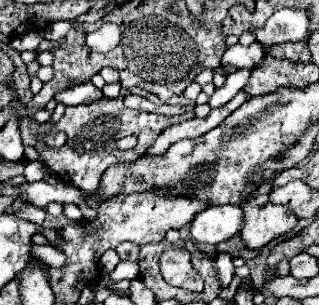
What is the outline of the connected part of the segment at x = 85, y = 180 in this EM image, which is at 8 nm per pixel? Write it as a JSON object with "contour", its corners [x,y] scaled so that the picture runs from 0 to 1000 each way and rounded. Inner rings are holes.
{"contour":[[[386,315],[342,328],[342,321],[317,321],[310,334],[285,341],[285,348],[210,348],[197,387],[166,407],[160,426],[185,426],[204,433],[210,466],[191,485],[160,485],[141,479],[116,439],[97,439],[97,426],[141,426],[141,407],[103,400],[103,393],[66,393],[66,446],[78,472],[97,472],[122,492],[129,505],[129,531],[147,538],[147,551],[185,577],[191,597],[204,603],[229,603],[241,616],[254,616],[260,630],[298,630],[298,616],[310,610],[317,570],[348,544],[348,538],[373,538],[386,525],[423,525],[423,511],[448,511],[486,466],[486,452],[530,413],[574,400],[586,387],[605,387],[605,348],[580,348],[580,374],[561,380],[511,380],[511,374],[480,374],[480,367],[442,367],[442,361],[411,361],[386,341]],[[386,446],[429,446],[436,472],[417,492],[379,498],[361,485],[361,466]]]}

